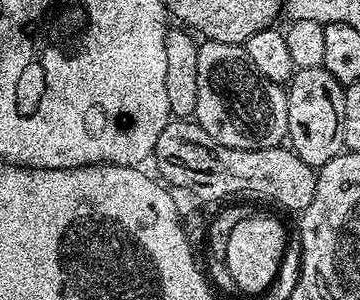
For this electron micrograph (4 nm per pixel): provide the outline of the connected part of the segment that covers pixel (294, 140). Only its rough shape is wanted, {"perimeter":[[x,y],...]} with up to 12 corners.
{"perimeter":[[322,67],[286,89],[289,148],[316,171],[344,149],[344,86]]}

